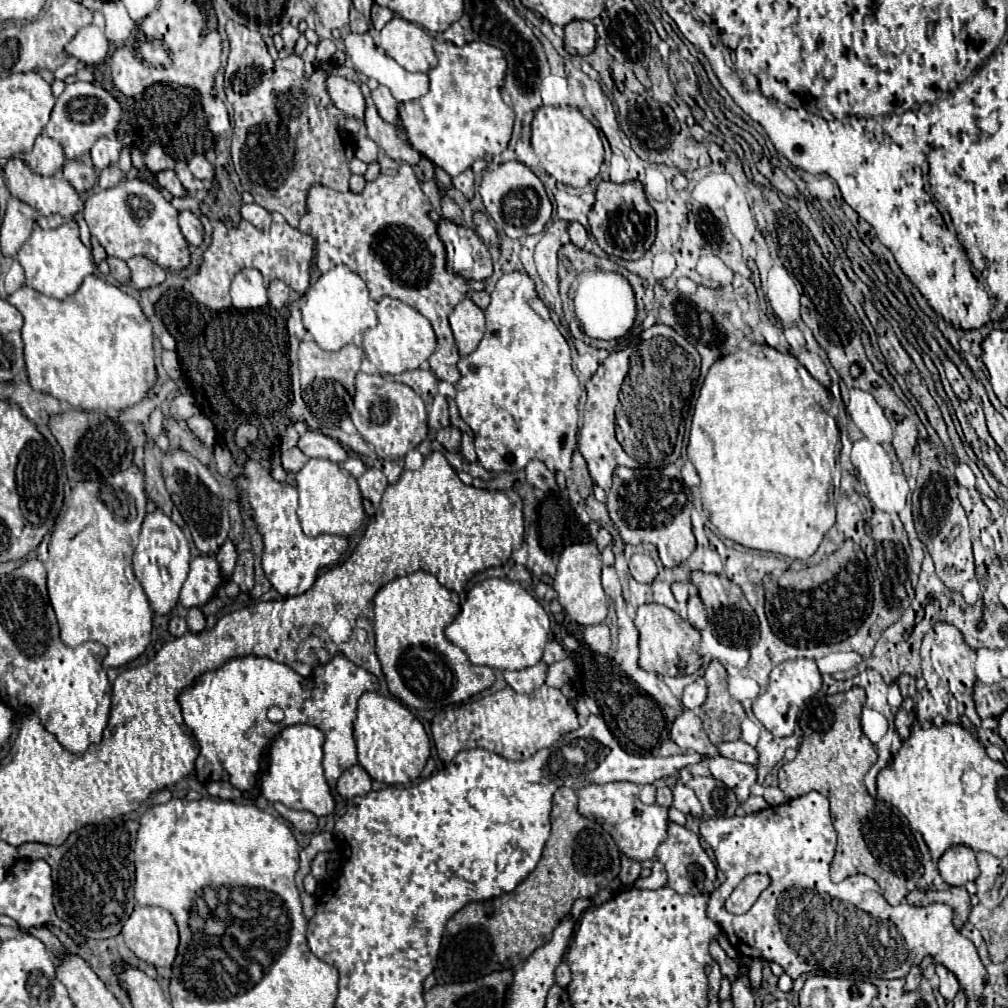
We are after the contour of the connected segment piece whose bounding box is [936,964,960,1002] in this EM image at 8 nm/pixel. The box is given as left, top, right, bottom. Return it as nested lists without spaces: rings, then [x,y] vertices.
[[[936,964],[936,974],[940,978],[940,994],[944,996],[946,1002],[950,1002],[956,996],[956,992],[960,990],[960,984],[958,984],[956,976],[952,972],[948,972],[942,964]]]

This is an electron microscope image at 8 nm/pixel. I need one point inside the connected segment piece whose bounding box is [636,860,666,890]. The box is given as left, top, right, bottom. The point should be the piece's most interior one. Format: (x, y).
(657, 879)

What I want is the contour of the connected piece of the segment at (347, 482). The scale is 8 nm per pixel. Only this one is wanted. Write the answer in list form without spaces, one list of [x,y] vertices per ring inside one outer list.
[[[310,458],[306,466],[296,474],[296,488],[300,494],[298,518],[302,522],[302,530],[306,536],[318,534],[352,536],[358,528],[362,528],[364,508],[358,482],[340,464],[324,458]]]

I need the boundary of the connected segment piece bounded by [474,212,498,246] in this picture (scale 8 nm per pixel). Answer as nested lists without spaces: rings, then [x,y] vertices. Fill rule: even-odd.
[[[474,214],[474,222],[476,222],[476,232],[478,232],[478,236],[482,238],[482,240],[486,240],[490,246],[494,246],[496,244],[496,240],[498,240],[498,234],[496,234],[496,230],[494,230],[494,226],[490,224],[490,220],[484,216],[484,214]]]

